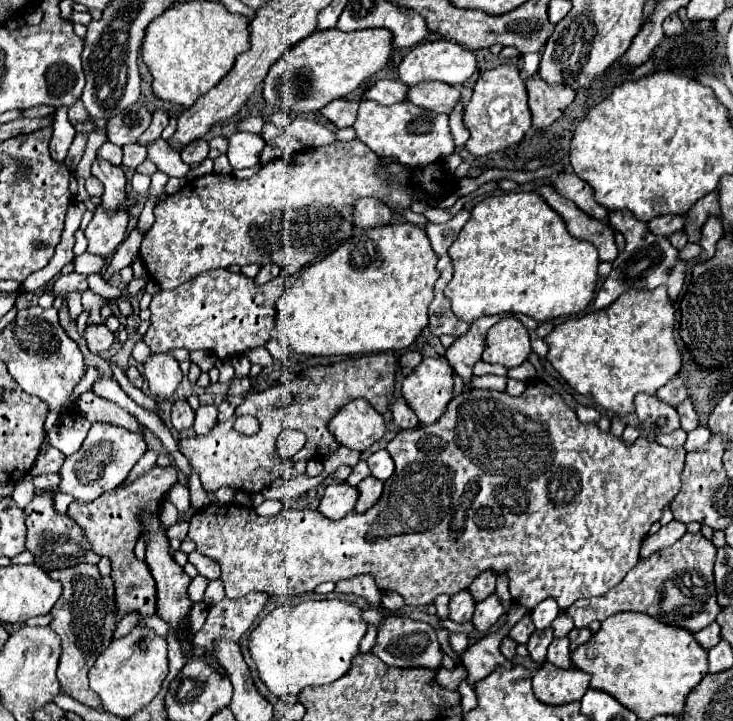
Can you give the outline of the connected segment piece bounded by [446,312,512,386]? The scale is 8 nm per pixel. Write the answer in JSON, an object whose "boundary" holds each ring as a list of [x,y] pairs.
{"boundary":[[[508,312],[502,315],[486,316],[476,322],[472,322],[468,334],[462,338],[456,338],[456,342],[446,350],[446,360],[454,368],[454,372],[462,378],[462,382],[468,386],[472,380],[472,366],[480,360],[484,338],[490,326],[494,326],[498,320],[503,317],[511,317],[512,313]]]}

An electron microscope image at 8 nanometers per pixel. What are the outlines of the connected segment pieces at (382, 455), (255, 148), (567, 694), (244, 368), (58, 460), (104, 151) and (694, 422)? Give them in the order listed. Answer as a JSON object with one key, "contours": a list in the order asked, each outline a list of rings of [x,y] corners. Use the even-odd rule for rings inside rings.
{"contours":[[[[378,450],[374,452],[368,460],[368,468],[370,468],[370,474],[376,476],[378,480],[388,480],[388,476],[392,476],[392,458],[388,456],[386,450]]],[[[236,132],[228,138],[228,162],[234,170],[250,168],[260,162],[260,152],[264,148],[264,140],[258,134],[248,132]]],[[[544,664],[532,680],[534,696],[544,704],[580,702],[590,688],[590,676],[576,668],[560,670],[554,664]]],[[[234,356],[232,366],[234,366],[236,376],[248,376],[248,372],[250,372],[250,360],[246,356]]],[[[48,448],[48,452],[38,456],[38,460],[34,462],[34,468],[30,470],[30,474],[40,476],[40,474],[48,474],[48,472],[60,472],[64,458],[66,456],[62,452],[56,452],[54,448]]],[[[104,142],[100,146],[100,150],[98,150],[98,156],[104,158],[104,160],[108,160],[110,164],[118,166],[122,162],[122,148],[120,146],[114,146],[112,142]]],[[[686,398],[684,402],[680,402],[676,410],[678,410],[678,414],[680,414],[682,430],[690,432],[690,430],[694,430],[694,428],[698,426],[698,414],[696,414],[696,410],[694,410],[694,406],[692,406],[692,400],[690,400],[690,398]]]]}

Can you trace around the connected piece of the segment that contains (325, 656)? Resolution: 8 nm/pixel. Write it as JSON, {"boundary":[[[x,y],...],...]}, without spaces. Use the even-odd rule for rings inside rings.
{"boundary":[[[308,600],[296,606],[278,606],[250,634],[248,650],[266,688],[282,698],[300,694],[306,686],[324,686],[344,676],[366,634],[360,608],[340,600]]]}

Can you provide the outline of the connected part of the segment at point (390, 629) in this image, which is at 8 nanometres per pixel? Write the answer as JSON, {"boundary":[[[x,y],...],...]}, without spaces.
{"boundary":[[[396,616],[384,618],[382,626],[378,628],[378,638],[372,648],[372,654],[378,656],[384,664],[398,666],[398,668],[414,668],[414,666],[440,668],[442,666],[442,648],[438,644],[436,630],[426,622],[414,622],[410,618],[396,618]]]}

